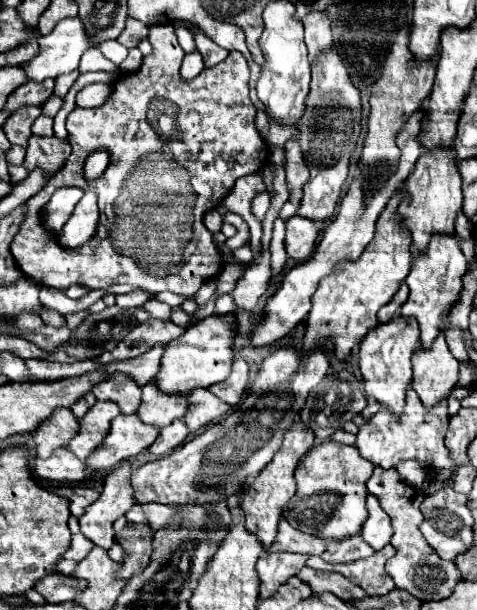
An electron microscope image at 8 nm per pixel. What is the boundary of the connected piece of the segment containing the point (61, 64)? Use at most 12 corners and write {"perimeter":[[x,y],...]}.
{"perimeter":[[80,16],[38,38],[22,64],[36,82],[76,70],[94,46]]}

